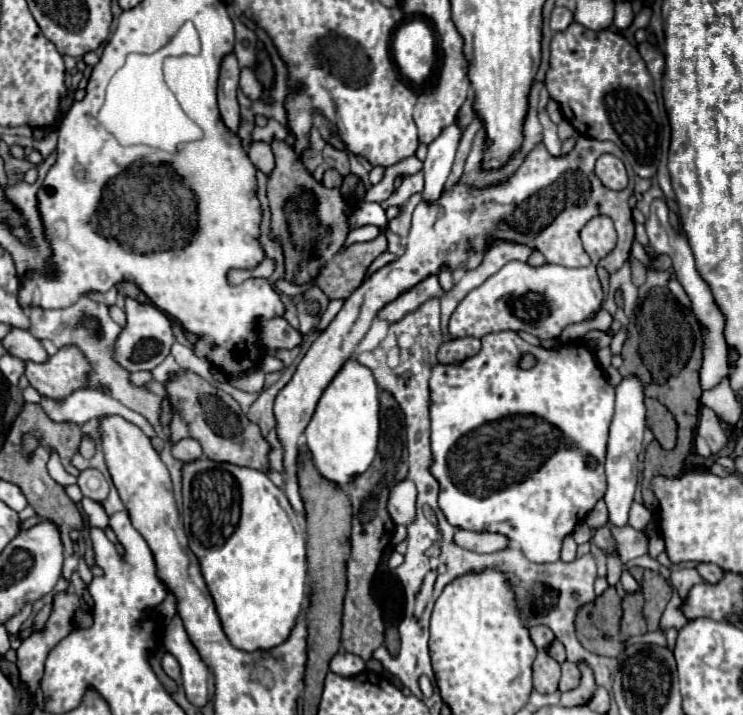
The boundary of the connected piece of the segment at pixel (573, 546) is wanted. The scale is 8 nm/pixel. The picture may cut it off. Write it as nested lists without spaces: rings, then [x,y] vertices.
[[[567,535],[567,539],[563,541],[561,559],[563,559],[563,561],[571,561],[571,559],[575,559],[575,551],[577,551],[577,543],[573,541],[573,537],[571,537],[571,535]]]

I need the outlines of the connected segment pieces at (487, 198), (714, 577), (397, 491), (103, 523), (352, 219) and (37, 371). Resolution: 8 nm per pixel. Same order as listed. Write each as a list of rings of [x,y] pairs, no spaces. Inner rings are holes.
[[[579,137],[575,141],[575,147],[567,155],[563,155],[563,157],[553,157],[543,147],[543,143],[541,143],[541,145],[537,145],[533,149],[533,153],[521,165],[521,169],[505,185],[491,187],[491,189],[471,189],[471,187],[465,187],[465,185],[455,185],[451,191],[443,193],[437,201],[433,201],[429,205],[427,205],[427,201],[421,201],[415,207],[411,231],[409,231],[409,237],[405,241],[405,253],[399,259],[395,259],[389,265],[385,265],[383,269],[379,269],[377,273],[373,273],[345,301],[345,305],[339,311],[339,315],[329,323],[329,327],[321,333],[321,337],[309,347],[309,351],[301,359],[293,379],[279,391],[279,395],[275,399],[273,413],[275,413],[275,421],[277,421],[277,439],[281,441],[281,447],[283,447],[283,473],[287,475],[287,479],[285,479],[285,493],[287,493],[289,503],[293,505],[293,509],[301,517],[305,517],[305,507],[303,507],[303,501],[299,497],[299,485],[297,485],[297,441],[299,441],[299,435],[305,431],[305,427],[307,427],[307,423],[309,423],[309,419],[311,419],[311,415],[315,411],[315,405],[317,405],[321,393],[325,391],[325,387],[329,385],[329,381],[337,375],[341,365],[351,357],[353,349],[365,337],[365,333],[369,331],[371,321],[377,315],[377,311],[383,309],[387,303],[391,303],[391,299],[397,299],[397,295],[401,295],[403,291],[409,291],[415,283],[419,283],[419,279],[425,279],[427,275],[439,273],[439,267],[443,267],[443,265],[449,265],[451,271],[457,271],[457,269],[467,271],[467,269],[477,267],[481,263],[481,259],[483,259],[483,253],[487,251],[489,239],[493,239],[493,237],[509,239],[509,241],[515,241],[515,243],[523,243],[523,245],[529,245],[529,247],[535,247],[535,249],[539,249],[545,255],[547,263],[555,263],[555,265],[563,265],[563,267],[587,267],[591,261],[589,261],[589,255],[583,251],[583,245],[581,245],[581,239],[579,239],[579,231],[595,215],[611,217],[613,223],[615,223],[617,235],[619,235],[615,251],[611,251],[611,255],[603,257],[599,261],[599,265],[605,267],[609,273],[613,273],[613,271],[617,271],[627,261],[631,245],[633,245],[631,207],[629,207],[629,227],[627,227],[627,201],[629,201],[631,193],[633,193],[633,185],[629,185],[621,193],[603,187],[603,183],[595,177],[595,161],[603,153],[617,155],[627,165],[627,157],[611,141],[599,143],[597,139]]]
[[[701,563],[697,567],[697,571],[709,581],[709,583],[719,583],[723,577],[725,577],[725,569],[719,567],[719,565],[713,565],[713,563]]]
[[[409,477],[397,481],[391,487],[387,501],[387,511],[391,519],[401,525],[407,525],[411,519],[415,519],[415,499],[417,499],[415,483]]]
[[[83,497],[81,499],[81,505],[83,505],[83,511],[85,511],[91,527],[105,529],[109,525],[109,517],[107,517],[107,513],[105,513],[105,509],[103,509],[101,503],[91,503],[91,499]]]
[[[361,201],[357,203],[355,209],[351,209],[349,217],[347,217],[347,225],[349,229],[357,229],[357,227],[365,227],[365,225],[377,225],[377,227],[385,227],[387,225],[387,217],[385,217],[385,209],[379,203],[367,203]]]
[[[65,345],[47,363],[41,363],[41,365],[27,363],[25,377],[29,379],[31,387],[39,391],[39,395],[49,397],[49,399],[55,399],[55,401],[63,401],[73,391],[77,391],[77,389],[89,389],[91,387],[91,383],[87,379],[89,371],[91,371],[91,363],[83,355],[83,351],[77,345]]]

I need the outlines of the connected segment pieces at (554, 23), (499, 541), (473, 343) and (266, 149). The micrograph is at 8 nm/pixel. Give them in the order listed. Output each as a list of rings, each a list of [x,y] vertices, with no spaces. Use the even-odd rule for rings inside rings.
[[[555,7],[551,15],[551,29],[553,31],[563,31],[573,23],[573,11],[567,7]]]
[[[459,529],[453,535],[453,541],[459,547],[475,551],[475,553],[495,553],[495,551],[507,547],[507,537],[505,535],[501,535],[501,533],[489,533],[489,531],[477,533],[477,531]]]
[[[459,337],[459,339],[447,339],[439,347],[437,359],[441,363],[461,363],[463,359],[477,355],[481,347],[481,341],[475,337]]]
[[[255,141],[255,143],[251,145],[251,149],[249,149],[249,159],[251,159],[253,165],[255,165],[259,171],[263,171],[267,177],[271,175],[273,167],[275,167],[275,157],[273,157],[271,147],[269,147],[267,143]]]

